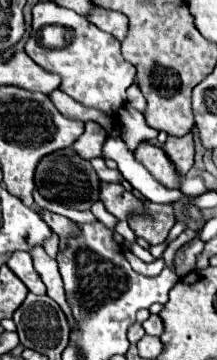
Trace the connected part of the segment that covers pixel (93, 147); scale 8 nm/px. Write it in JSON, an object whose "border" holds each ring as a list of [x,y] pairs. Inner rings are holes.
{"border":[[[86,122],[84,134],[74,142],[72,148],[84,160],[102,158],[102,146],[104,146],[106,138],[108,138],[108,134],[106,134],[106,130],[102,126],[98,126],[96,122]]]}

